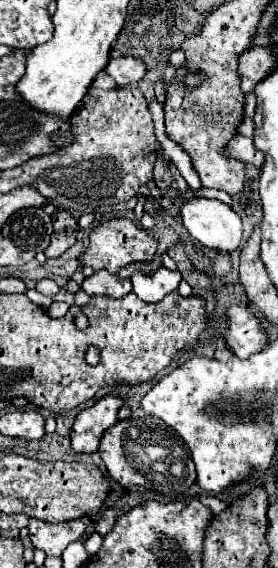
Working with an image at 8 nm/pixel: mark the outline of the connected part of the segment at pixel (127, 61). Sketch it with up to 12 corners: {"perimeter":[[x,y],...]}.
{"perimeter":[[133,57],[109,61],[105,71],[119,87],[143,79],[145,65]]}

